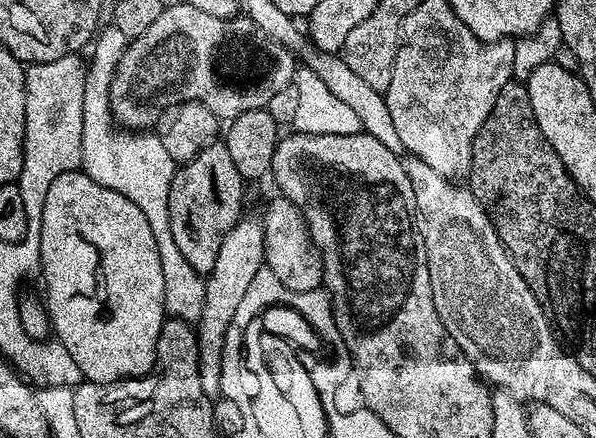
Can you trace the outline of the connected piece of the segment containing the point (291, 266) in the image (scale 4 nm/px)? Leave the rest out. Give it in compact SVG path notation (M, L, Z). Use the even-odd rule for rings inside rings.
M273 195L268 209L262 215L264 225L264 262L268 269L282 282L282 286L295 292L314 292L324 283L324 264L320 254L312 247L312 235L308 233L308 224L304 215L294 202L285 196Z

